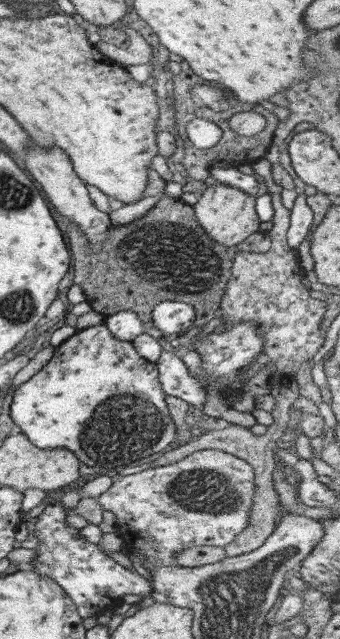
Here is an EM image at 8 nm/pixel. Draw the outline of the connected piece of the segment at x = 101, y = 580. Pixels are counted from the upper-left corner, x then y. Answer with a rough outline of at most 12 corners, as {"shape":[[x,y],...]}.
{"shape":[[58,495],[35,517],[33,569],[55,581],[82,619],[148,580],[64,523]]}

